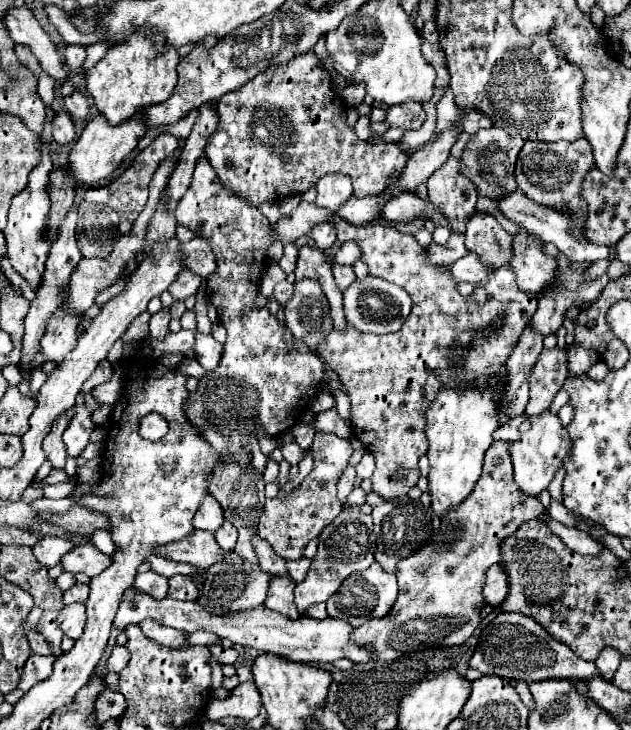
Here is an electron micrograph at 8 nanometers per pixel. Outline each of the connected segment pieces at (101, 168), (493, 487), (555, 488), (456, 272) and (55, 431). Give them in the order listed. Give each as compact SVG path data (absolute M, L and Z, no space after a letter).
M136 113L136 117L130 117L122 125L108 125L108 119L104 115L98 115L88 121L84 127L82 137L76 141L76 145L70 151L70 171L76 177L78 185L96 185L100 179L108 177L120 163L122 159L136 149L138 141L146 135L148 127L144 123L144 115Z
M510 441L492 443L484 457L484 471L468 499L442 517L432 543L398 561L400 593L390 615L354 629L354 641L374 647L378 661L392 661L412 651L462 645L480 625L480 611L486 603L482 595L486 571L502 561L502 541L514 535L524 521L544 513L542 503L516 485L508 445Z
M560 467L560 471L554 475L552 483L548 485L548 491L550 491L552 499L562 501L562 481L564 481L564 475L566 475L566 469L564 469L564 467Z
M468 253L466 257L462 257L456 263L448 265L446 269L450 271L450 275L456 283L470 281L472 285L478 285L480 281L484 281L484 277L494 273L492 269L484 269L484 265L480 265L480 261L476 261L476 257L472 257L472 253Z
M74 409L64 411L64 413L56 419L56 423L52 425L50 433L44 437L42 447L44 447L46 459L54 465L54 469L62 469L64 463L66 463L66 445L64 445L64 441L62 441L62 433L64 433L64 429L68 427L72 415L74 415Z

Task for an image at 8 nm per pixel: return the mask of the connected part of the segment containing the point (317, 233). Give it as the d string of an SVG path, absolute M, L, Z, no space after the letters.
M320 223L310 231L310 239L318 249L328 249L336 241L336 229L330 223Z

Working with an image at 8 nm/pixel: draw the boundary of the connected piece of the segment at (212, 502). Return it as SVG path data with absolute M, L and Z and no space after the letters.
M206 495L200 503L200 509L196 511L194 519L192 519L192 525L194 529L202 529L202 531L216 531L220 525L224 523L224 513L220 509L220 503L212 497L212 495Z

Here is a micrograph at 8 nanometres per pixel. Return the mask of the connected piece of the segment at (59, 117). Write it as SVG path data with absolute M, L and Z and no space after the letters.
M56 113L52 119L52 137L58 145L68 145L74 141L74 121L68 113Z

